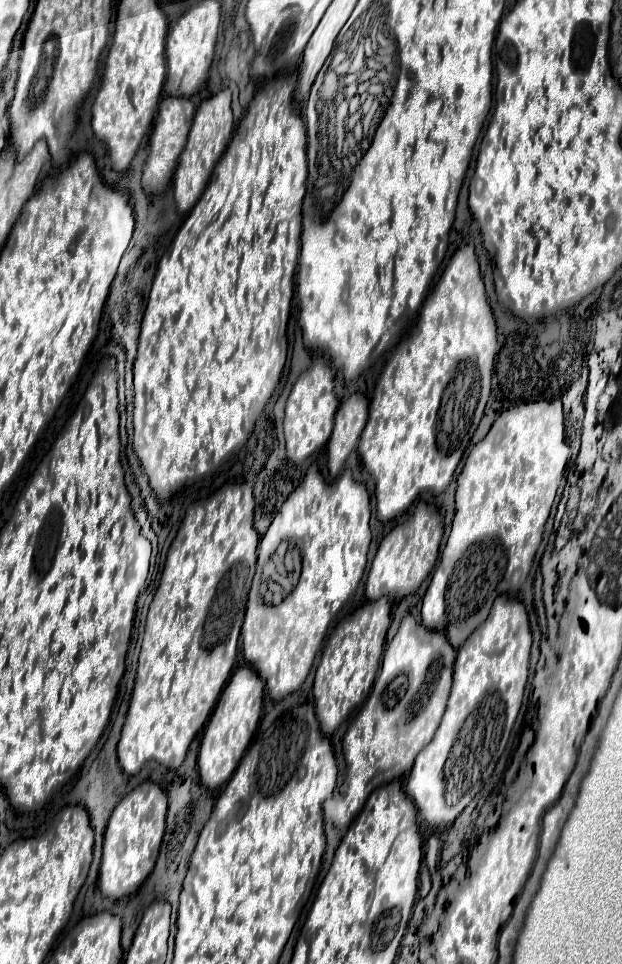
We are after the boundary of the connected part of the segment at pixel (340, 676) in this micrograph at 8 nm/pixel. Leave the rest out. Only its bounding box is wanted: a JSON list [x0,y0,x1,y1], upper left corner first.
[313,598,391,734]

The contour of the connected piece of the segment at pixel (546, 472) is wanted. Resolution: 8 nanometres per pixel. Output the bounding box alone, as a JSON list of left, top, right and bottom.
[421,400,569,630]

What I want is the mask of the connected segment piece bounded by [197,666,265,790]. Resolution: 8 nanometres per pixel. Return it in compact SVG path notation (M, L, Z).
M241 666L233 672L233 676L229 678L225 690L221 692L217 706L207 722L207 728L203 732L203 740L201 740L201 748L199 748L199 758L197 758L197 766L199 766L199 776L203 786L207 788L219 788L223 784L227 784L227 780L231 778L233 770L237 768L243 752L247 750L253 732L259 724L261 718L261 708L263 708L263 688L265 684L261 682L259 674L251 668L251 666Z

